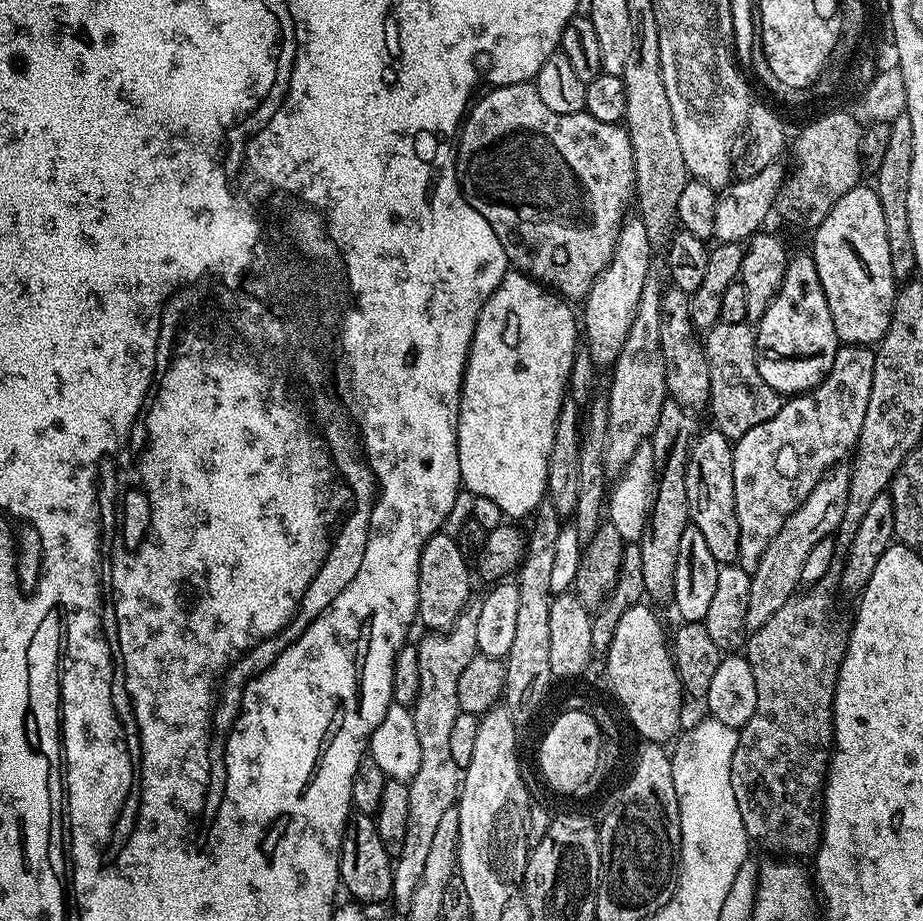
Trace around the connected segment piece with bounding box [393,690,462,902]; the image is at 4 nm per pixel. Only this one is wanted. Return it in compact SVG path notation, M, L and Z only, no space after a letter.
M424 690L422 698L416 698L416 703L411 705L410 711L414 718L414 730L418 730L418 746L422 749L422 762L418 762L418 774L414 774L412 779L407 781L410 790L410 814L406 817L406 838L402 842L402 850L394 864L393 884L395 891L404 902L410 901L417 884L423 878L423 870L426 865L426 858L429 857L430 846L433 845L434 834L440 825L441 817L444 817L446 810L457 807L460 789L462 787L462 769L458 762L450 755L450 733L454 730L454 718L458 718L461 712L458 706L458 696L452 696L452 692L438 690L434 694L426 694Z

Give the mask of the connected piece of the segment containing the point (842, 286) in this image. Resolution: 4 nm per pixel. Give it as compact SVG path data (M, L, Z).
M857 186L851 188L838 202L834 210L814 229L810 254L816 263L818 278L830 306L830 318L834 318L837 341L844 344L875 346L886 334L896 301L898 281L890 266L890 242L886 242L886 217L882 215L882 202L878 202L875 187Z

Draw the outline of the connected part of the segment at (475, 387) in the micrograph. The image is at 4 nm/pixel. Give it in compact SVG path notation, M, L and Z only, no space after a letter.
M510 270L480 308L472 334L472 347L468 350L468 364L464 368L456 423L460 482L473 496L498 502L508 518L512 518L515 512L525 518L535 513L548 491L548 463L554 446L554 430L578 349L577 313L576 316L572 313L571 303L556 304L556 300L555 291L519 270Z

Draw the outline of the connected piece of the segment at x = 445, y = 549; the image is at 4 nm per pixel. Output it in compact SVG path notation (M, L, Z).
M443 530L434 533L422 546L418 562L418 609L419 623L424 623L428 630L444 630L463 612L469 603L468 595L472 592L472 576L468 573L470 564L466 554L456 545L455 535Z

